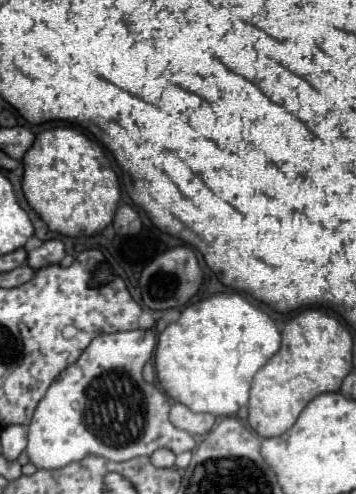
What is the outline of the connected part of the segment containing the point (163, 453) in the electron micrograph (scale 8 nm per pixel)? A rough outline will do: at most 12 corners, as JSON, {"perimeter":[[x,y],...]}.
{"perimeter":[[167,448],[151,454],[157,468],[173,468],[175,454]]}

